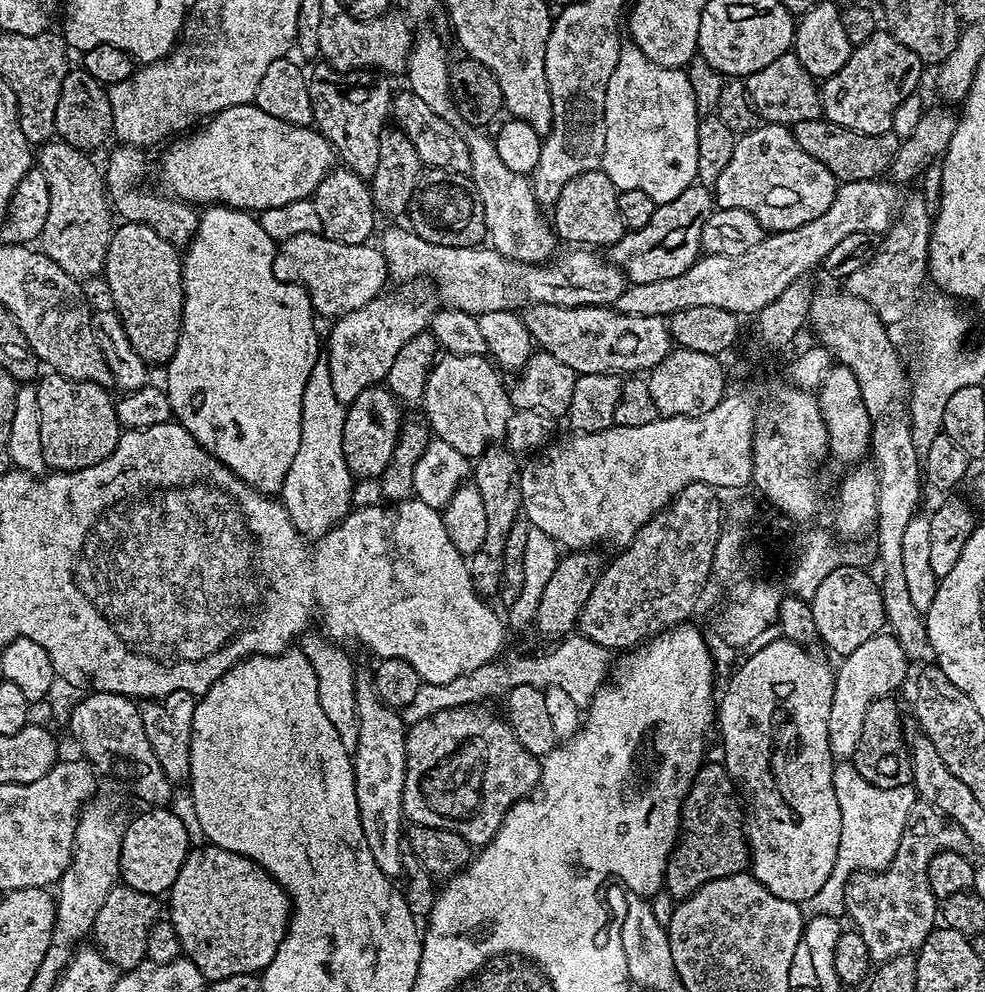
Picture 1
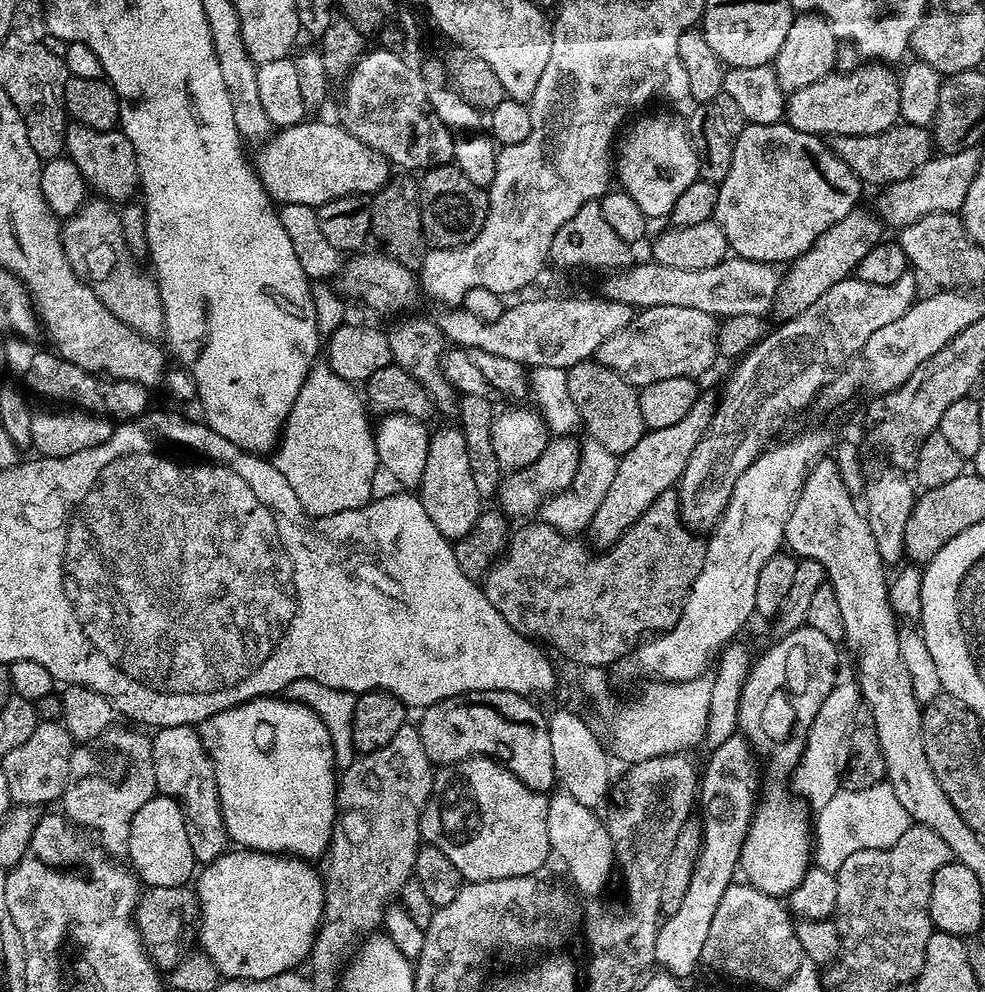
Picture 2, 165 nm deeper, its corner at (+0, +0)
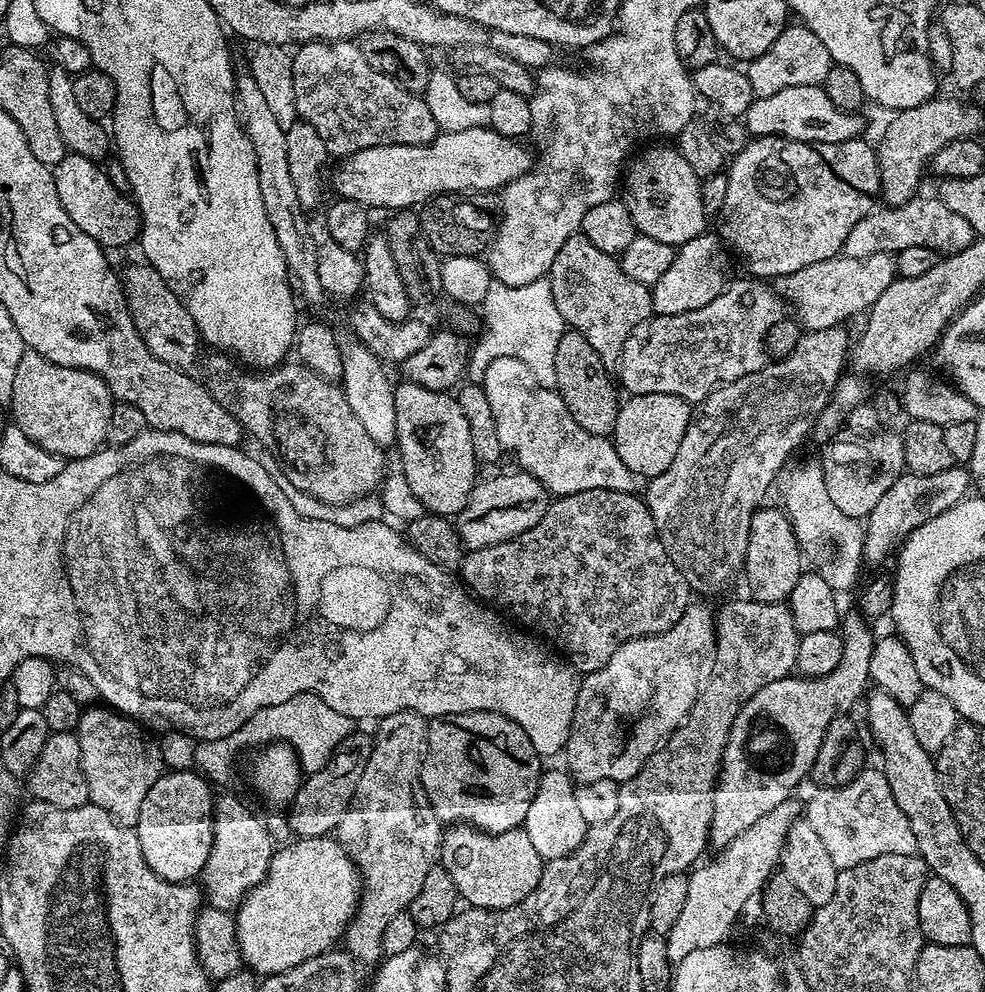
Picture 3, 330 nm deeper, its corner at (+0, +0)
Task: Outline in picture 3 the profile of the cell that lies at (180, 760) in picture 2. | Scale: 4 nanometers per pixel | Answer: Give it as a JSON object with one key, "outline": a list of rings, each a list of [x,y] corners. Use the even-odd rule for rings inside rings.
{"outline":[[[236,796],[215,797],[212,805],[212,845],[202,873],[203,893],[211,907],[232,912],[268,876],[274,843],[268,828]]]}

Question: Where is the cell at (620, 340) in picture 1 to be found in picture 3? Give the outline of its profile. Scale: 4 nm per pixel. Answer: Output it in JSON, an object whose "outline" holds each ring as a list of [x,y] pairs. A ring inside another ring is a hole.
{"outline":[[[747,278],[748,280],[733,279],[727,285],[724,292],[718,294],[712,302],[707,302],[706,306],[701,306],[696,310],[690,310],[688,313],[670,314],[669,316],[653,315],[645,324],[640,324],[630,334],[630,338],[626,338],[624,349],[618,361],[618,369],[620,368],[620,380],[618,376],[618,384],[621,389],[625,388],[625,393],[637,396],[638,394],[674,394],[678,398],[688,401],[689,404],[696,406],[709,396],[715,388],[721,388],[723,384],[734,382],[738,378],[742,378],[746,374],[754,374],[758,369],[763,368],[766,363],[766,353],[764,350],[764,339],[770,330],[770,326],[774,326],[774,322],[785,319],[786,304],[783,299],[771,287],[768,288],[767,283],[761,282],[756,278]]]}

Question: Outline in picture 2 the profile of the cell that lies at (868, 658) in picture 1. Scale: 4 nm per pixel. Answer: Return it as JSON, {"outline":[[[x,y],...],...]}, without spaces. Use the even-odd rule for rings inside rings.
{"outline":[[[838,682],[832,687],[830,694],[826,694],[826,702],[822,702],[818,714],[814,714],[814,722],[806,737],[804,753],[790,777],[791,791],[809,809],[818,810],[826,806],[826,802],[830,802],[830,798],[834,798],[834,794],[841,791],[844,767],[848,765],[848,739],[852,733],[854,714],[861,706],[859,687],[852,682]]]}

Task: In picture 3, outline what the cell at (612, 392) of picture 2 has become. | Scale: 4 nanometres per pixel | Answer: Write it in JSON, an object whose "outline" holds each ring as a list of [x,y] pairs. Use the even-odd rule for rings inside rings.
{"outline":[[[566,330],[562,338],[558,338],[558,350],[554,350],[554,370],[550,373],[551,379],[556,379],[555,391],[559,392],[562,402],[566,402],[566,410],[574,414],[574,422],[578,422],[582,430],[599,436],[608,436],[614,430],[622,403],[621,397],[616,397],[618,388],[613,377],[612,380],[608,377],[608,372],[594,346],[586,342],[581,332]]]}

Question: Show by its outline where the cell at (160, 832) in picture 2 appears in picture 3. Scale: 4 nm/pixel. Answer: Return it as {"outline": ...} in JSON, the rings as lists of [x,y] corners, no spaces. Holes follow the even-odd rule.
{"outline":[[[168,770],[146,790],[146,798],[142,798],[142,810],[134,825],[142,845],[142,858],[146,858],[146,866],[158,878],[171,884],[195,881],[204,871],[206,858],[210,858],[214,791],[207,782],[196,770]]]}

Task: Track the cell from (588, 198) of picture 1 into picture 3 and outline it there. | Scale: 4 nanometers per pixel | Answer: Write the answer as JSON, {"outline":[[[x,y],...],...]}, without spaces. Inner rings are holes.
{"outline":[[[582,234],[562,242],[562,250],[558,250],[546,279],[552,287],[554,306],[558,306],[558,314],[562,314],[565,325],[584,335],[605,366],[619,361],[626,338],[653,315],[651,287],[626,278],[619,259],[598,250],[598,246]]]}

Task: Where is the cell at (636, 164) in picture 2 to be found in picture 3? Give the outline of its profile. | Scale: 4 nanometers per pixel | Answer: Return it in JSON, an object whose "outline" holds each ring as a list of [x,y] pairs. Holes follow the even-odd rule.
{"outline":[[[675,147],[652,148],[649,152],[642,153],[636,161],[634,160],[627,165],[622,176],[622,199],[630,210],[630,218],[634,218],[637,233],[673,246],[681,246],[696,235],[703,233],[706,228],[704,226],[706,213],[700,197],[701,177],[696,176],[694,170],[690,170],[690,162],[682,158],[680,151]]]}

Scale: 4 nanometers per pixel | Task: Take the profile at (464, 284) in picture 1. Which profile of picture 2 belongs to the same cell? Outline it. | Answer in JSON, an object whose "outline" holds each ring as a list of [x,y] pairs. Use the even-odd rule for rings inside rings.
{"outline":[[[732,254],[718,266],[710,266],[706,270],[678,270],[678,266],[662,266],[655,262],[648,264],[633,263],[631,266],[616,270],[604,284],[603,295],[610,300],[626,302],[634,310],[653,308],[654,306],[690,306],[690,310],[702,310],[717,318],[727,318],[738,314],[767,317],[773,311],[776,302],[776,291],[782,279],[781,273],[771,264],[754,262]]]}

